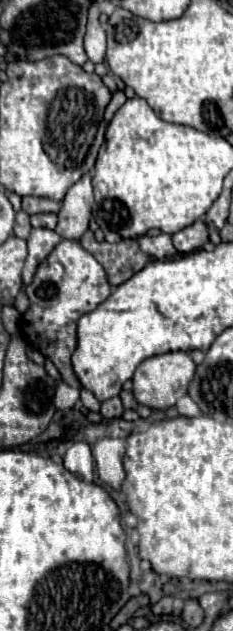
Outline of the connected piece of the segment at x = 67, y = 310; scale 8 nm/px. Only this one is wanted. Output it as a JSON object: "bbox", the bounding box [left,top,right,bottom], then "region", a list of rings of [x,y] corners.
{"bbox":[23,239,111,387],"region":[[[63,239],[39,265],[33,283],[25,291],[31,301],[29,311],[23,315],[25,337],[29,343],[33,343],[35,349],[39,349],[55,363],[67,385],[79,387],[79,381],[71,369],[71,355],[77,347],[77,319],[93,311],[109,297],[111,285],[107,281],[105,269],[89,251],[81,247],[79,241]]]}

